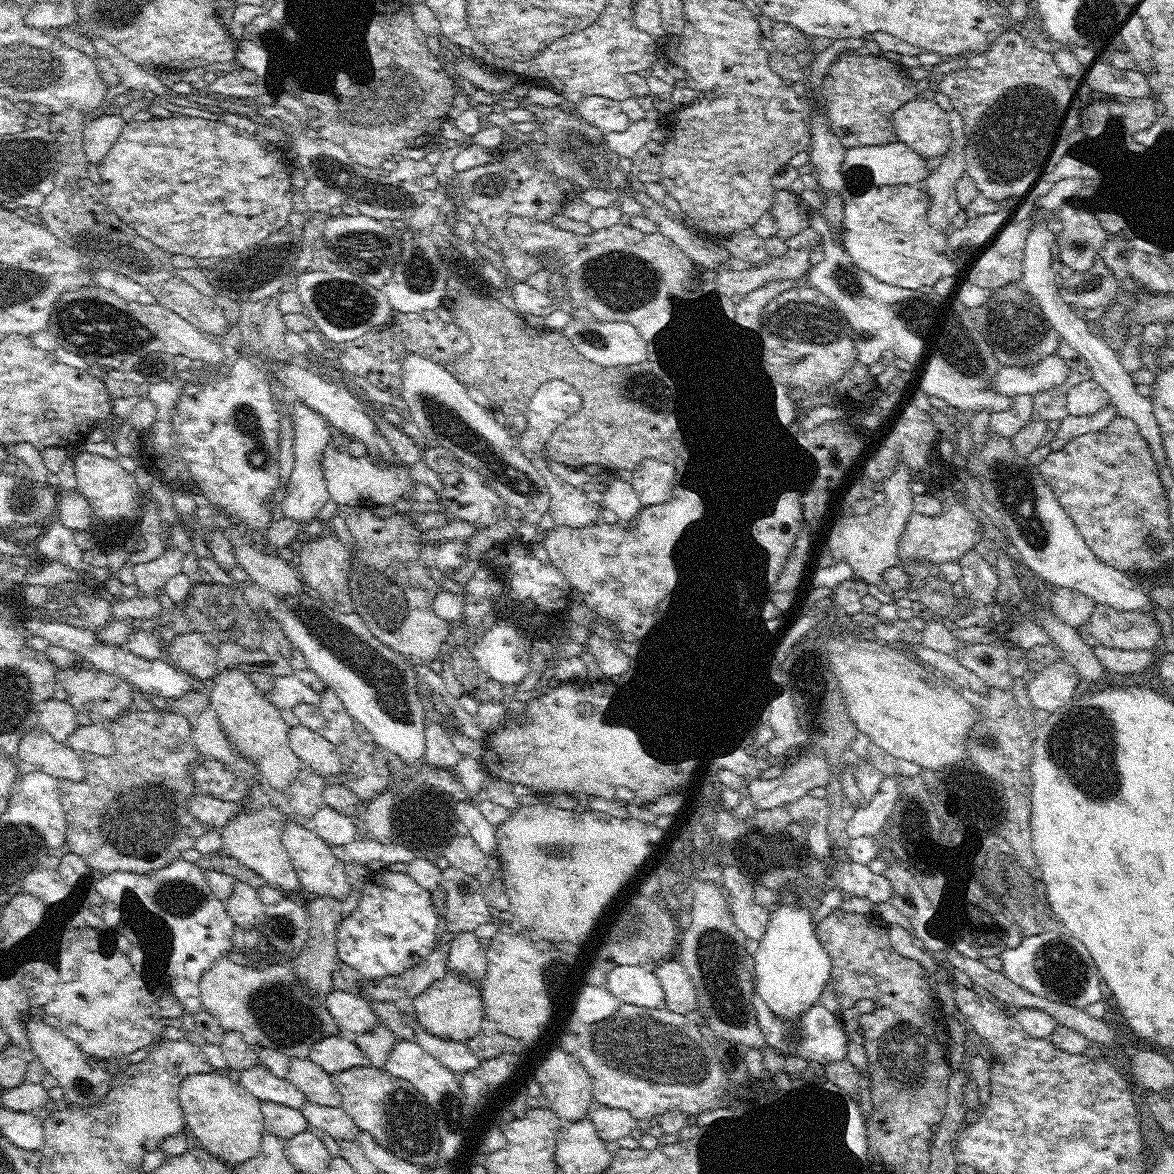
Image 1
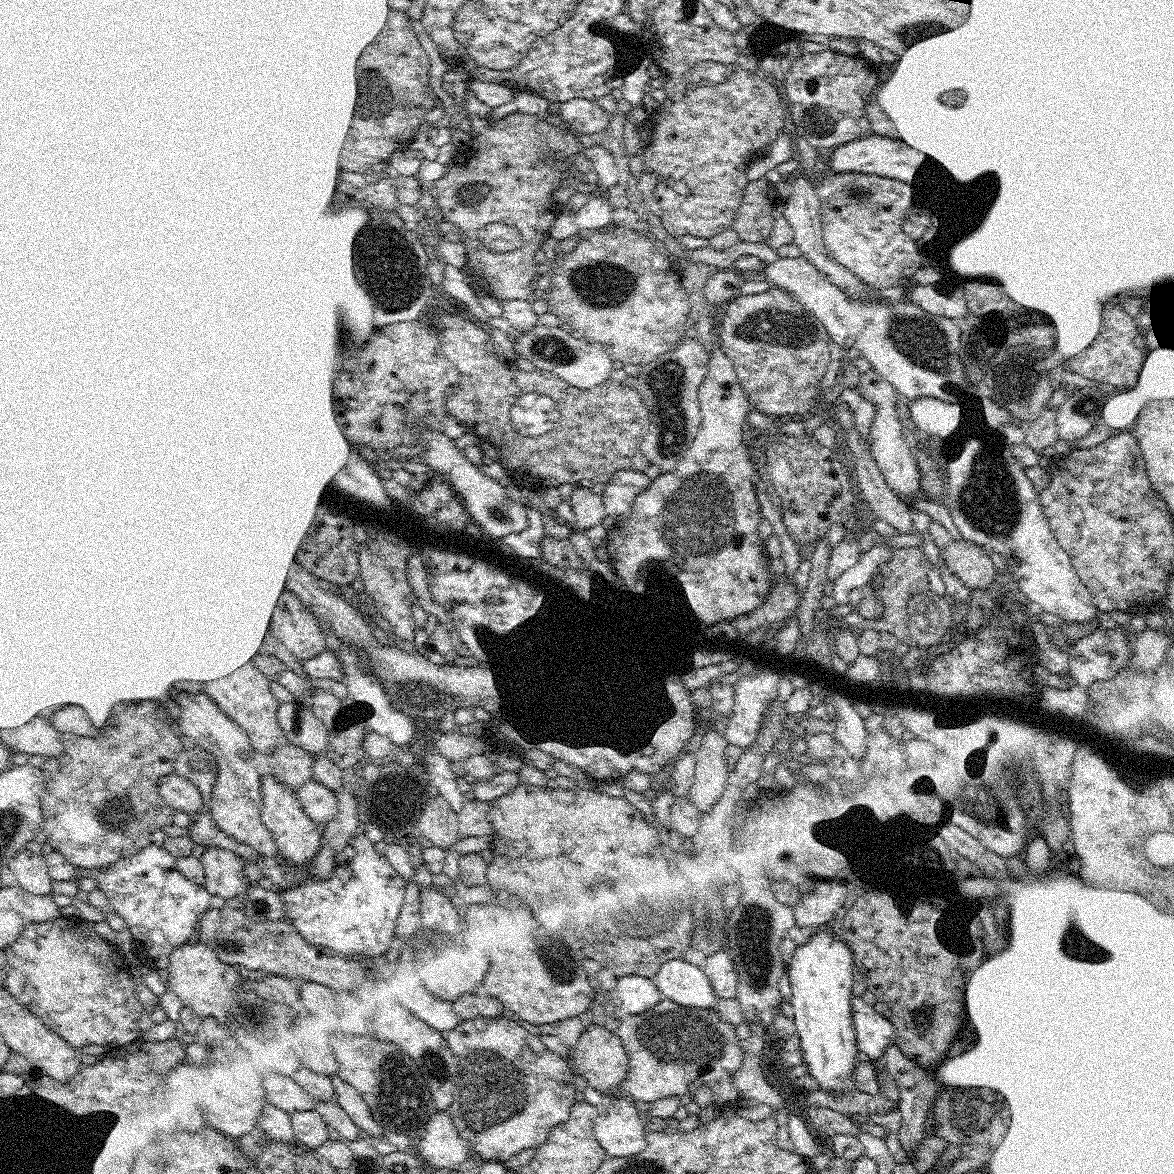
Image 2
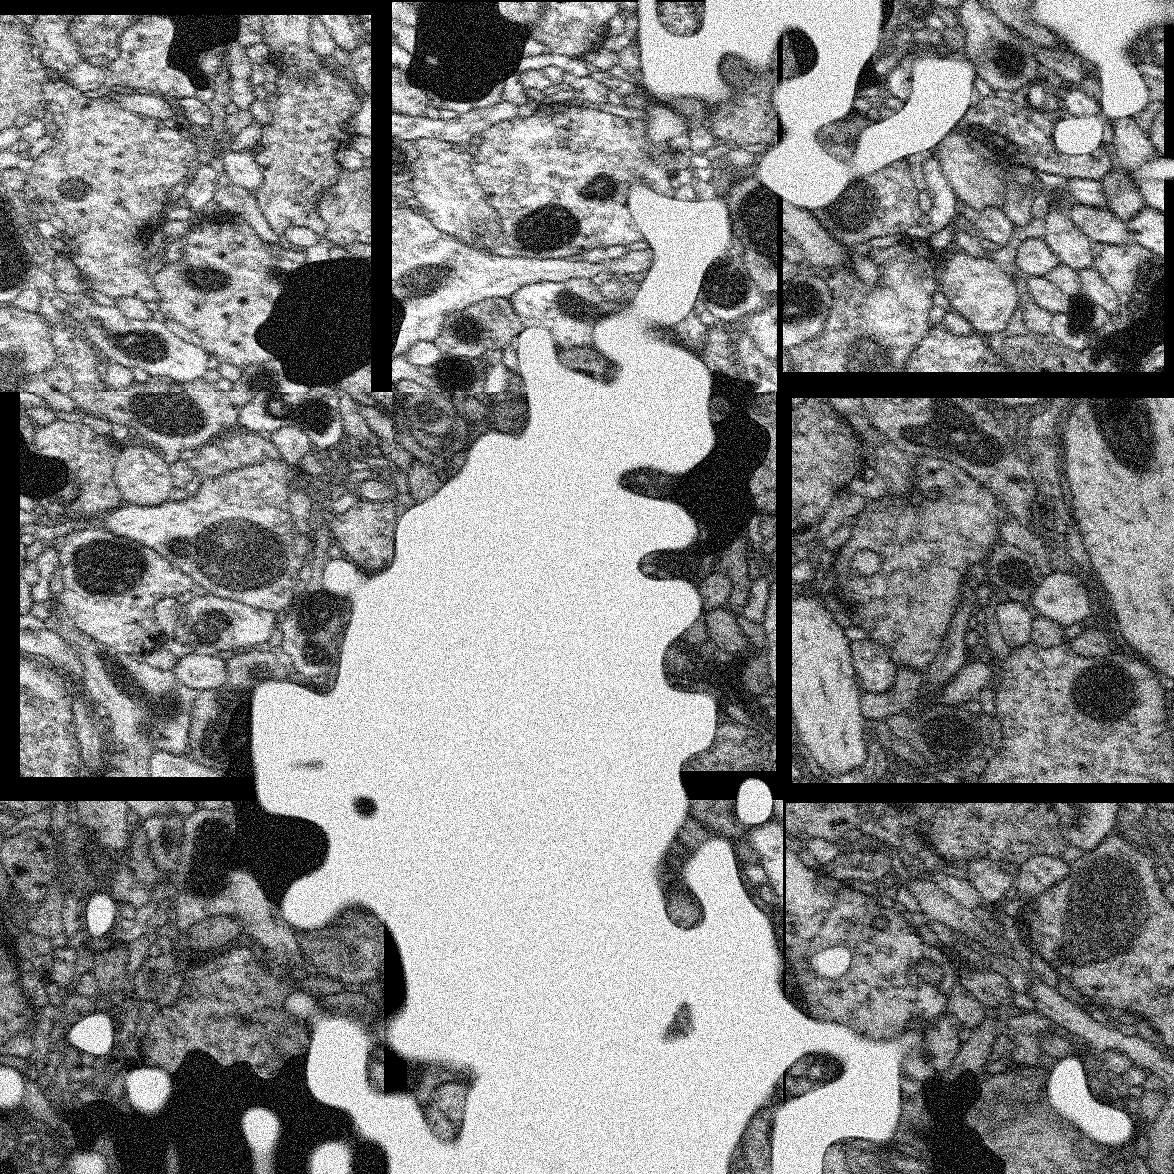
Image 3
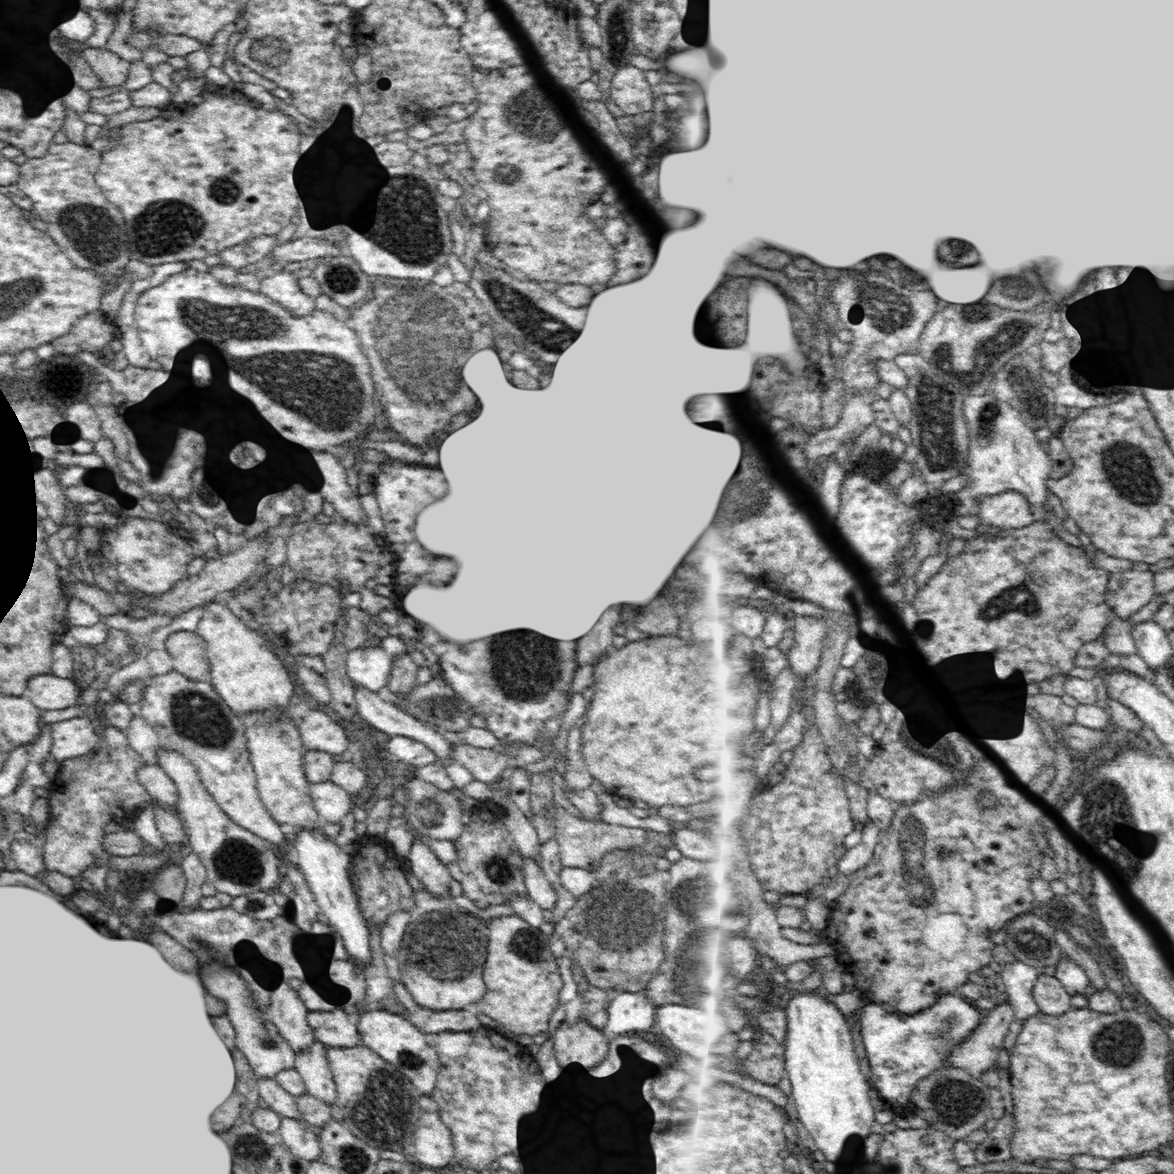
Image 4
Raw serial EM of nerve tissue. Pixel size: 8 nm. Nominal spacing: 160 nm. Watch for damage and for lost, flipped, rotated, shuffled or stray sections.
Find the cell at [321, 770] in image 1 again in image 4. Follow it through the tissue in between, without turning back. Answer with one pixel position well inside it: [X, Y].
[320, 734]

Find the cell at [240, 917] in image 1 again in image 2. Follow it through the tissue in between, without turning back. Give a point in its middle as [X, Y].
[225, 875]

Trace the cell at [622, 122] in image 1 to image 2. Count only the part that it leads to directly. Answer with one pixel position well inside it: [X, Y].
[583, 115]

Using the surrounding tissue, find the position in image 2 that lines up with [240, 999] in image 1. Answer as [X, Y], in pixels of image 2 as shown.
[222, 993]

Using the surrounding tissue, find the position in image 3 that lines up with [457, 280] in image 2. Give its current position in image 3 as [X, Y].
[62, 274]

